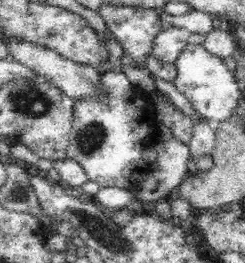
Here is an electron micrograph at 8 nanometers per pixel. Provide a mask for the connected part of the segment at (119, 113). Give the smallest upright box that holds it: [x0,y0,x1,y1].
[67,67,160,201]

